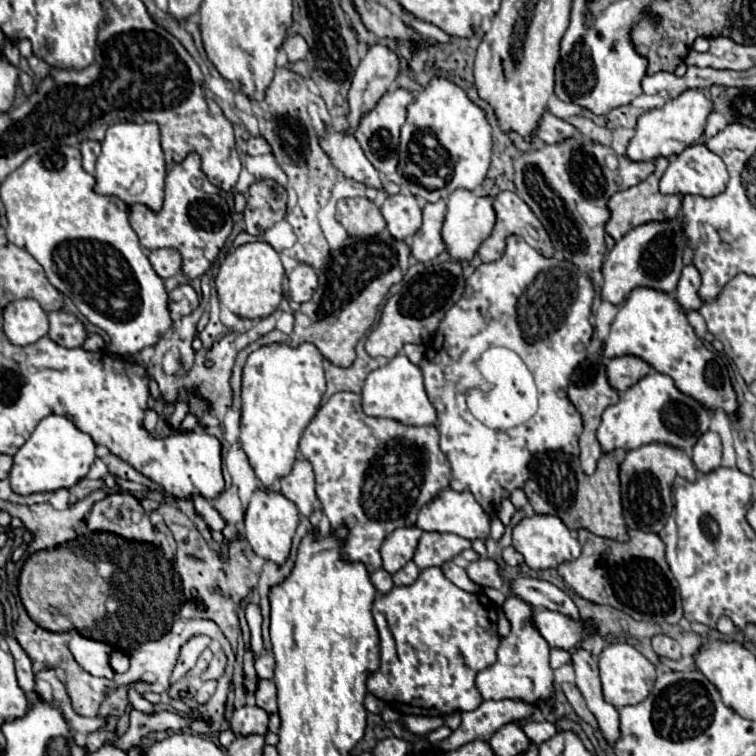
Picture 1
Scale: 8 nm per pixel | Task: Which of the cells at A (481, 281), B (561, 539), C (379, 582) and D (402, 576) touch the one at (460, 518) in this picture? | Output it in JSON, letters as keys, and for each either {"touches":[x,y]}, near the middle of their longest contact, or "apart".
{"A":{"touches":[474,498]},"B":"apart","C":"apart","D":"apart"}

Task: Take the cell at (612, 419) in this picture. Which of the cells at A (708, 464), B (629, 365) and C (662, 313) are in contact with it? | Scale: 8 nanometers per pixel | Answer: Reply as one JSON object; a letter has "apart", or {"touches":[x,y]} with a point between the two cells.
{"A":{"touches":[696,441]},"B":{"touches":[635,382]},"C":{"touches":[681,391]}}

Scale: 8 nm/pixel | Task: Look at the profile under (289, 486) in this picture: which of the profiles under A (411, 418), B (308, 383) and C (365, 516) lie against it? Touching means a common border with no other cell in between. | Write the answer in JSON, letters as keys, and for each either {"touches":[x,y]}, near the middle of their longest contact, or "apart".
{"A":"apart","B":{"touches":[291,470]},"C":{"touches":[314,476]}}

